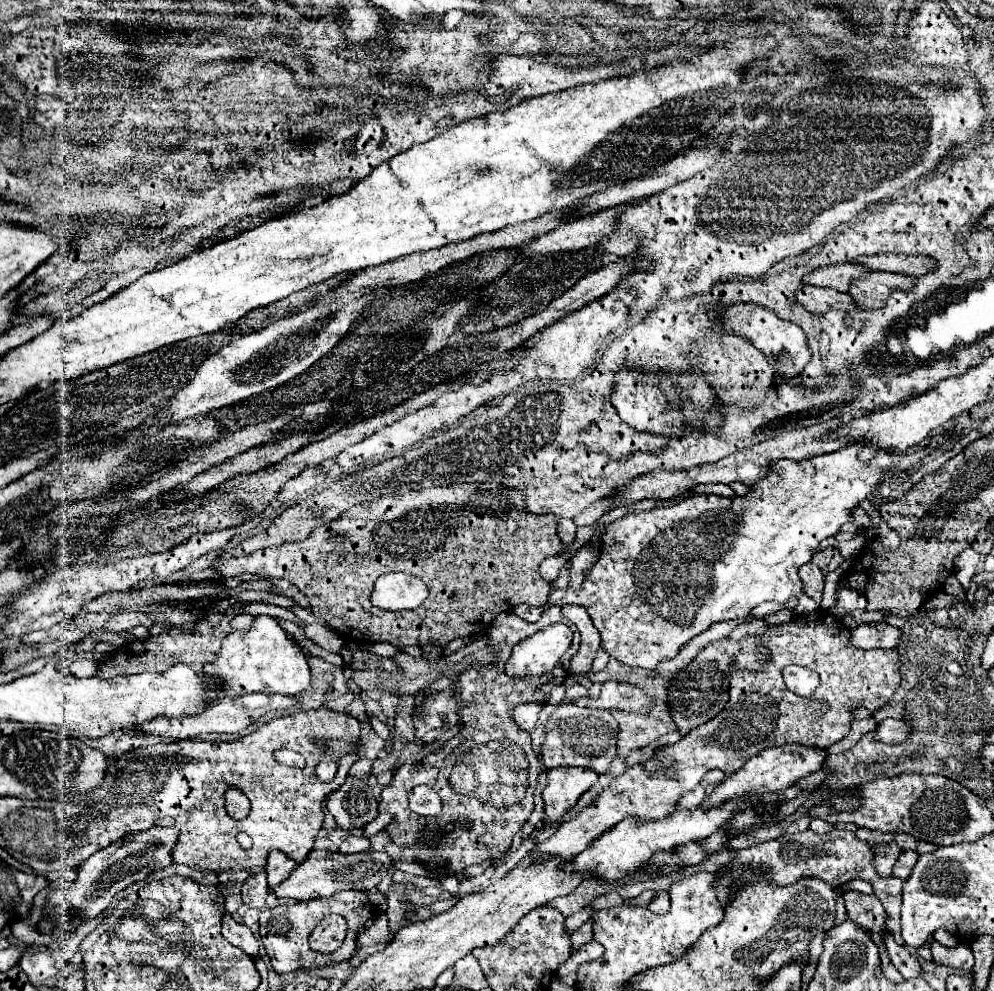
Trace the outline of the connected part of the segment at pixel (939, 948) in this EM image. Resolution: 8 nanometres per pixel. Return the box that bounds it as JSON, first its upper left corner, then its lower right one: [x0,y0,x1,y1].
[931,941,973,973]

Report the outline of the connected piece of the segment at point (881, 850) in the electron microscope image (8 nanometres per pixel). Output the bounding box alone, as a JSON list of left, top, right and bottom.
[871,841,901,877]

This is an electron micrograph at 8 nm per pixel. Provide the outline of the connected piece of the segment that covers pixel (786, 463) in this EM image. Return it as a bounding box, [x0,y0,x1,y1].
[541,433,949,669]

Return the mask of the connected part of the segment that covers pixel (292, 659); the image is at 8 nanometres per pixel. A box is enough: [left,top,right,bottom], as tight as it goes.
[203,615,311,697]

